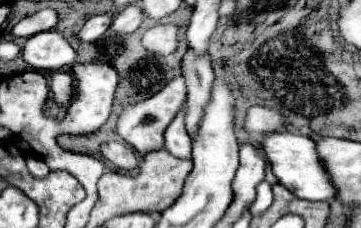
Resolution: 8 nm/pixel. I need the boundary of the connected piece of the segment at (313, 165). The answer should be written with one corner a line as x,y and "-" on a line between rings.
283,129
283,131
267,133
261,141
261,147
265,151
265,157
271,163
273,175
293,195
297,195
299,199
309,199
309,201
331,201
335,197
335,187
331,185
331,179
327,177
327,171
323,169
317,153
315,153
313,139
309,139
305,135
295,135
287,129

